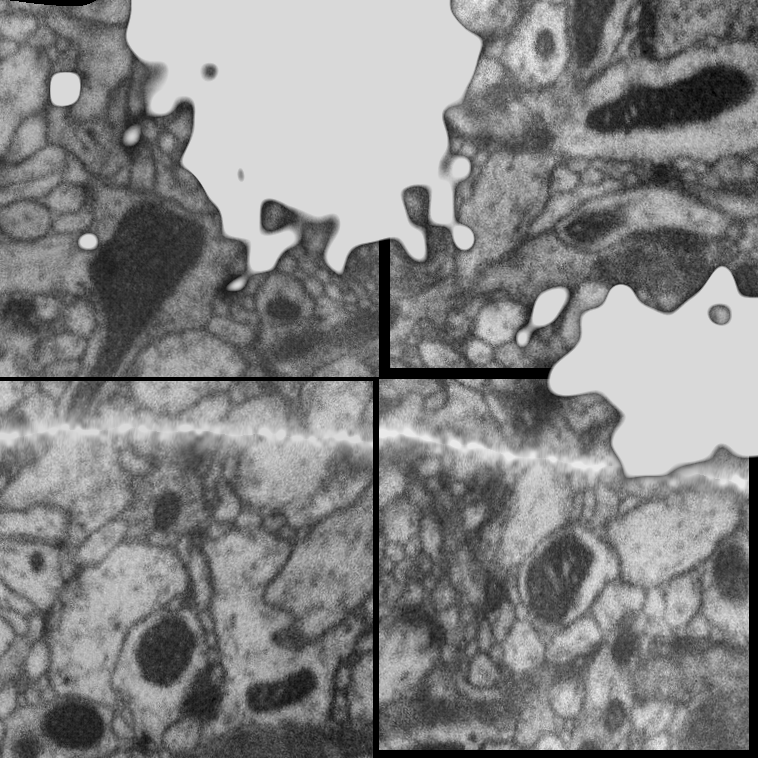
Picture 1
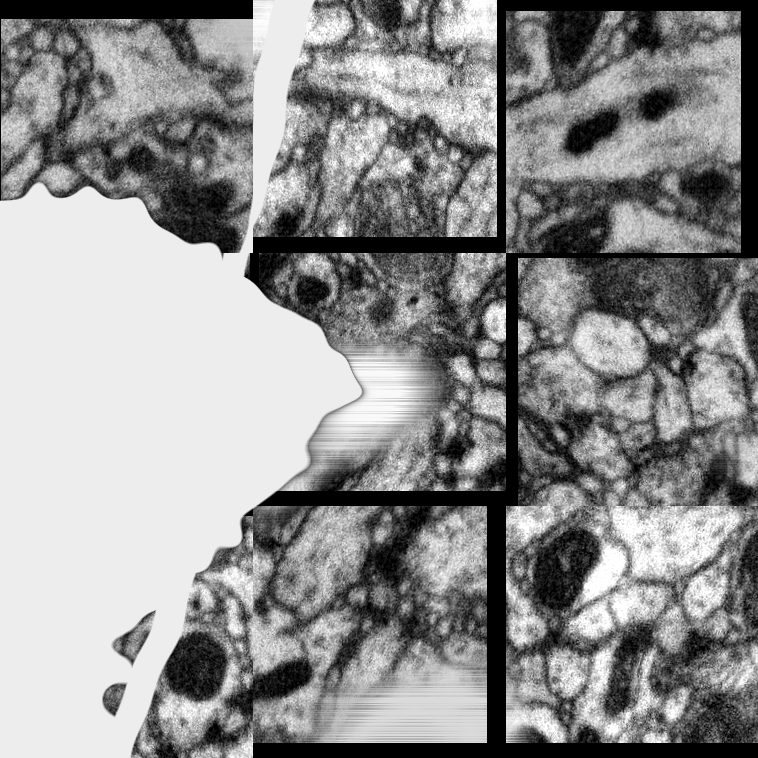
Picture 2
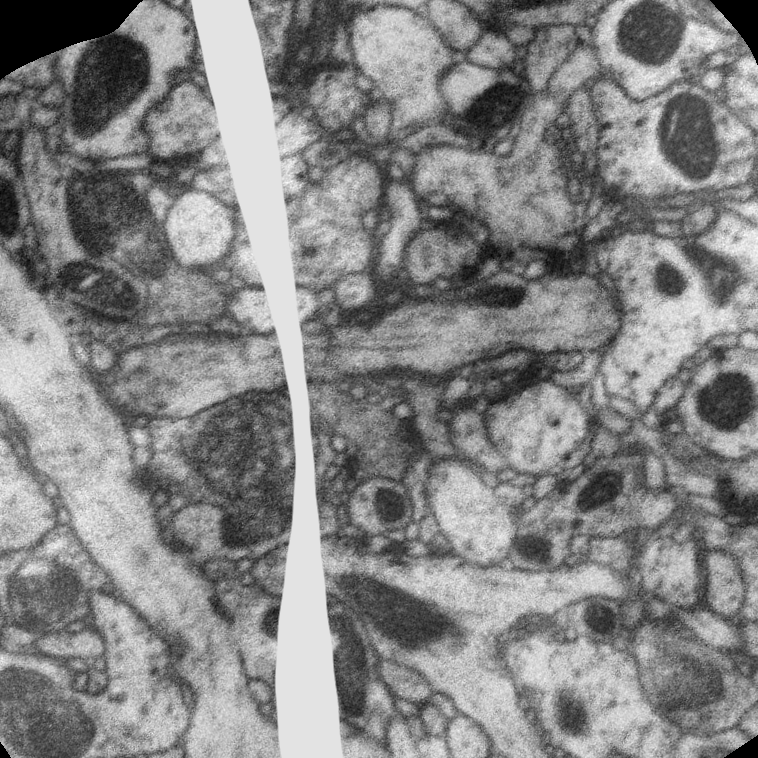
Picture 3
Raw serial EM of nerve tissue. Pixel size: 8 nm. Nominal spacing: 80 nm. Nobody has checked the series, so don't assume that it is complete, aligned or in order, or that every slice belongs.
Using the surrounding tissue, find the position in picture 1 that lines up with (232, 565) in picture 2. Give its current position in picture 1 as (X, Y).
(204, 538)

